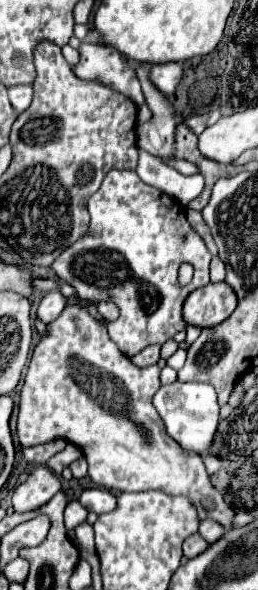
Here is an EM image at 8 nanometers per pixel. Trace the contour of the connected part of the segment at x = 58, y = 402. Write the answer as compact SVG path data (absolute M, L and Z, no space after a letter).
M69 304L61 312L61 316L53 320L53 324L47 324L47 332L33 348L19 402L19 442L27 448L63 438L81 448L89 462L89 478L97 486L113 492L157 490L169 496L185 496L197 508L199 520L211 518L225 528L231 528L233 510L225 504L221 492L213 488L203 458L197 454L185 454L181 448L177 448L175 440L167 438L163 420L151 402L155 392L161 388L159 372L159 366L133 366L131 360L119 352L113 340L109 340L107 322L99 322L87 310Z

